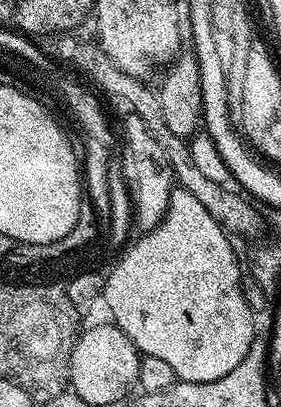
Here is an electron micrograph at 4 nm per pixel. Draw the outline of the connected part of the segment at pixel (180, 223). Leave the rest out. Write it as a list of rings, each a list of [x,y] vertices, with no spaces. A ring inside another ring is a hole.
[[[180,186],[174,187],[171,198],[167,202],[167,206],[163,209],[161,221],[158,222],[157,228],[153,228],[146,234],[142,240],[137,240],[125,253],[121,256],[121,261],[112,265],[112,272],[106,279],[103,287],[105,293],[105,304],[109,307],[112,323],[123,330],[123,334],[127,334],[127,338],[137,347],[138,353],[154,356],[155,358],[164,358],[171,366],[171,370],[175,370],[178,381],[186,380],[187,382],[215,382],[219,378],[223,378],[227,374],[231,374],[231,370],[235,370],[235,366],[239,366],[239,362],[243,362],[247,350],[253,345],[253,316],[254,312],[247,306],[247,302],[243,298],[243,290],[241,282],[243,279],[243,268],[237,265],[237,256],[233,253],[233,248],[229,245],[230,237],[222,228],[221,224],[215,220],[207,212],[207,207],[191,194],[190,190]]]

